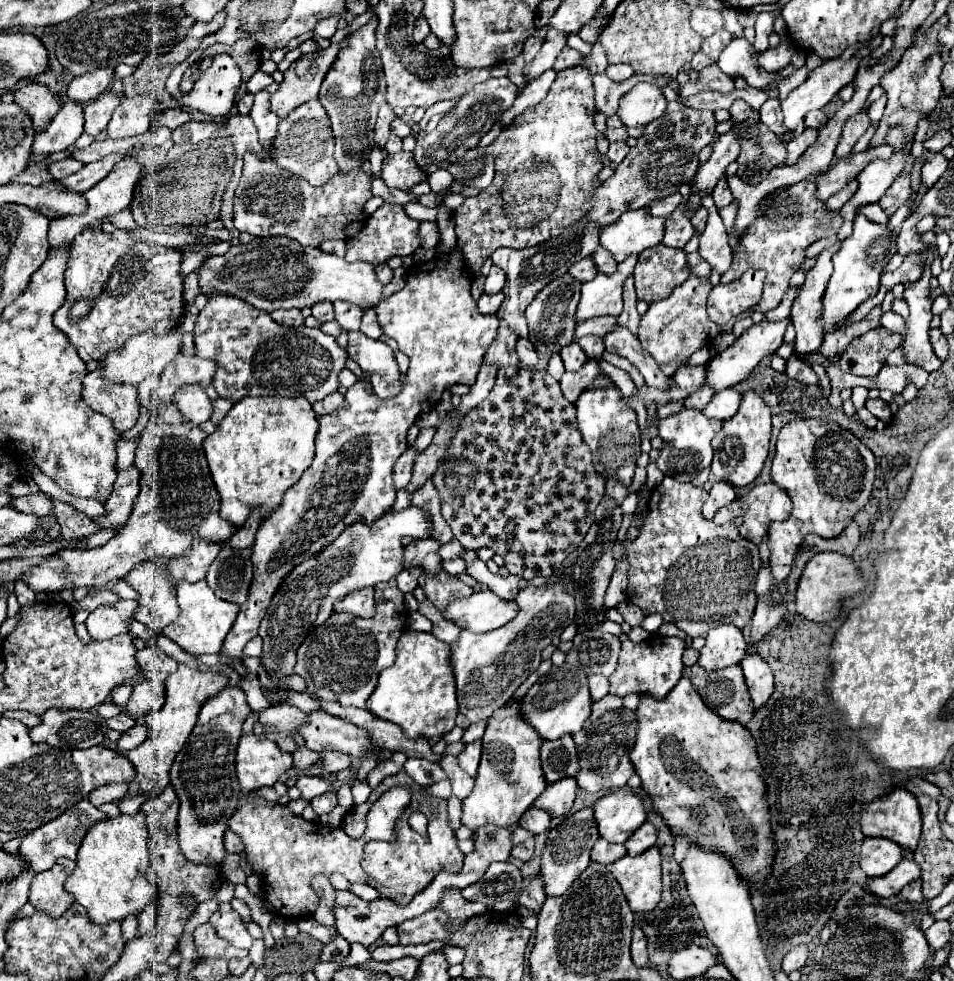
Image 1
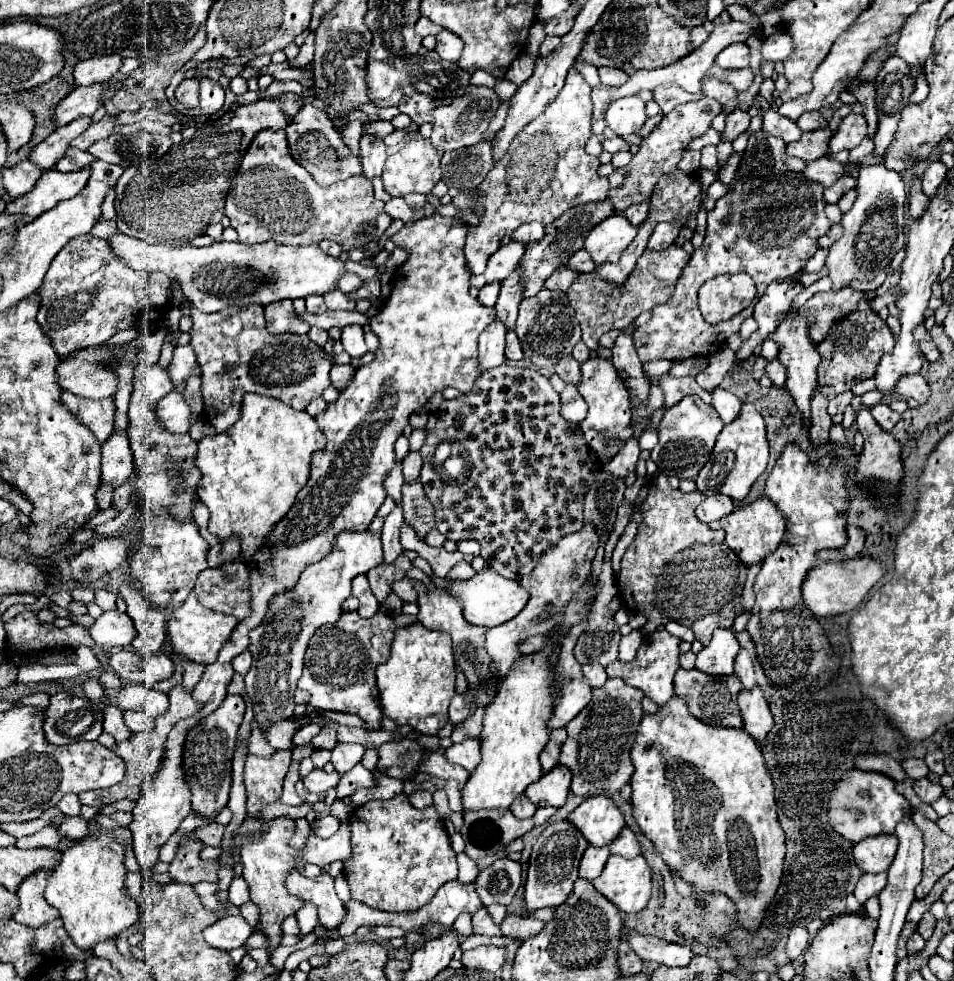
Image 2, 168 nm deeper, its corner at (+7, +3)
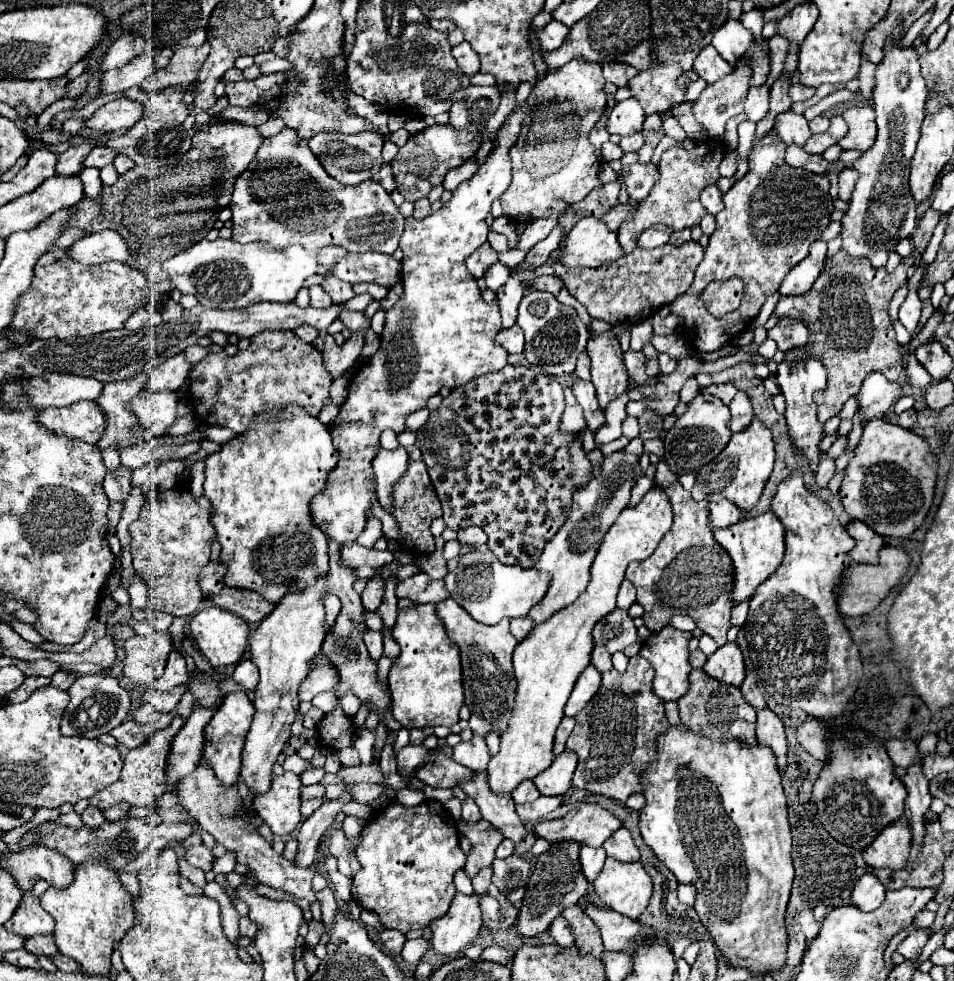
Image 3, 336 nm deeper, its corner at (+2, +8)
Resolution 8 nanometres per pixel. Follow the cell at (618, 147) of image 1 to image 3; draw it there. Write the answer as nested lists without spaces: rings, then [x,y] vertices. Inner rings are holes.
[[[641,133],[621,137],[621,141],[619,141],[619,147],[621,147],[623,151],[639,151],[641,145],[643,145],[643,135],[641,135]]]

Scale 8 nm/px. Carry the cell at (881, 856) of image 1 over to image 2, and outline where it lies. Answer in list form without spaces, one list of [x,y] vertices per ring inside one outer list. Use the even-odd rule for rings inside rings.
[[[894,834],[864,838],[854,844],[854,862],[862,872],[886,872],[894,860],[896,846]]]

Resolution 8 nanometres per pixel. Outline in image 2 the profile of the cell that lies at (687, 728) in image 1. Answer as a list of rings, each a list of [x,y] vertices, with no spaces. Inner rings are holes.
[[[674,696],[664,708],[660,708],[658,714],[650,716],[646,714],[644,720],[640,722],[638,734],[636,734],[636,742],[632,748],[632,764],[634,764],[634,774],[632,774],[632,816],[638,824],[638,828],[642,830],[642,834],[646,834],[646,838],[656,846],[656,852],[660,854],[660,858],[664,860],[664,864],[670,868],[672,874],[678,874],[684,882],[688,882],[692,886],[692,898],[696,900],[696,904],[702,904],[708,896],[716,896],[716,894],[724,894],[728,896],[734,906],[734,922],[736,926],[742,926],[746,930],[758,930],[760,922],[764,920],[764,910],[768,910],[768,902],[772,902],[778,886],[780,886],[780,878],[782,878],[782,866],[784,866],[784,854],[786,854],[786,844],[784,844],[784,830],[780,828],[778,822],[778,806],[774,800],[774,784],[772,784],[772,776],[768,774],[768,768],[764,766],[764,756],[758,748],[758,744],[754,742],[754,738],[750,734],[746,734],[744,730],[734,730],[734,728],[722,728],[722,726],[710,726],[704,722],[698,722],[690,712],[684,700],[680,700],[678,696]]]

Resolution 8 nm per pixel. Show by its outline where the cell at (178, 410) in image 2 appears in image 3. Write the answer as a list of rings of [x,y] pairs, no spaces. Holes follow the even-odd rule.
[[[143,389],[133,401],[133,411],[139,423],[155,437],[167,437],[171,425],[177,421],[177,393],[149,393]]]

